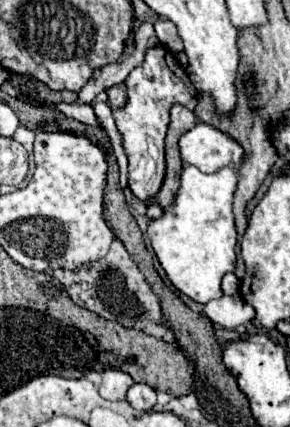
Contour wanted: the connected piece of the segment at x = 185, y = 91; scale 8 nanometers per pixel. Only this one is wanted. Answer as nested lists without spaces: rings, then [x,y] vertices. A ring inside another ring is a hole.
[[[164,46],[148,48],[144,62],[136,66],[124,80],[128,100],[122,108],[114,110],[114,120],[122,136],[122,146],[128,156],[128,186],[140,200],[150,200],[164,180],[164,138],[170,122],[172,104],[196,104],[198,92],[194,90],[188,74],[174,60],[172,52]]]

